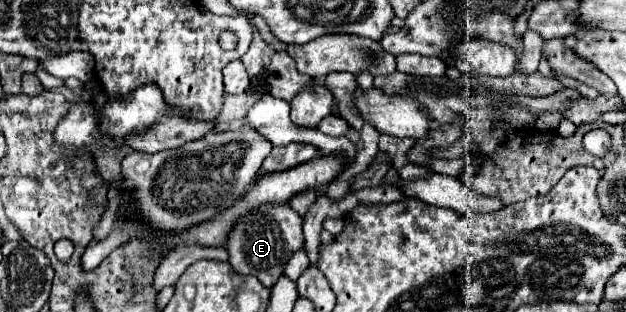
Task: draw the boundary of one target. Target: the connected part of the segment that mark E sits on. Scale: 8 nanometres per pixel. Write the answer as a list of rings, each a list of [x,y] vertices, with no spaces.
[[[258,206],[256,210],[250,210],[236,224],[226,244],[232,268],[240,274],[256,276],[266,288],[276,284],[292,254],[302,246],[302,218],[290,206]]]

